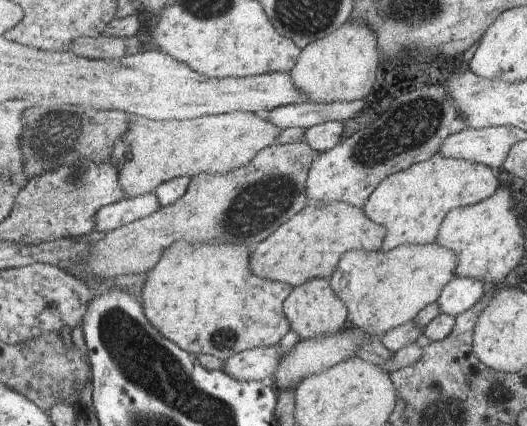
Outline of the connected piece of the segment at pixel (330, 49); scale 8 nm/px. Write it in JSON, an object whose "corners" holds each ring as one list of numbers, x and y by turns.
{"corners":[[362,19,348,20,334,34,303,49,298,64,290,71,297,87,315,103,360,100,374,88,382,61,379,34]]}

